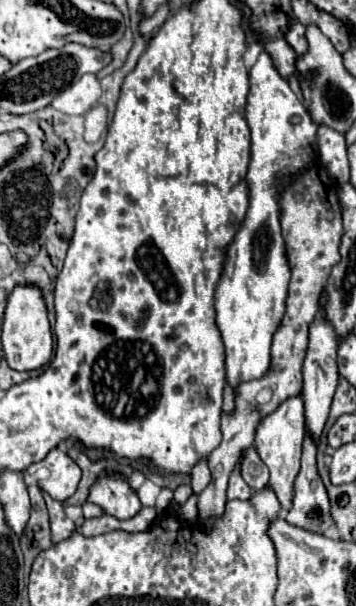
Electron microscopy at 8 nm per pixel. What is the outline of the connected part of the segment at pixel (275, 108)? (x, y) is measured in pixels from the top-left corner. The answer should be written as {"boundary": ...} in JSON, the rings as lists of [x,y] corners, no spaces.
{"boundary":[[[265,52],[259,56],[249,76],[251,88],[245,110],[251,128],[251,164],[247,174],[249,210],[227,250],[227,262],[215,288],[217,328],[225,346],[227,384],[233,390],[237,390],[241,382],[263,378],[263,374],[271,370],[271,340],[285,314],[291,274],[279,226],[277,194],[279,188],[289,182],[289,176],[299,174],[317,156],[315,122],[297,94],[289,88],[289,82],[277,74]]]}

